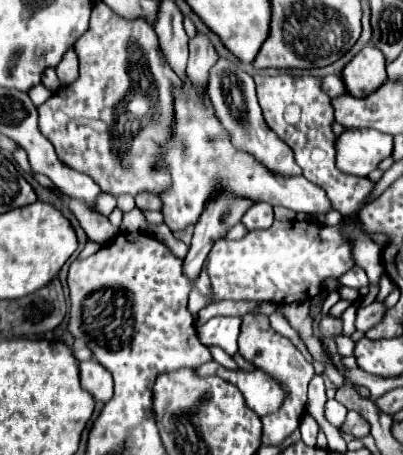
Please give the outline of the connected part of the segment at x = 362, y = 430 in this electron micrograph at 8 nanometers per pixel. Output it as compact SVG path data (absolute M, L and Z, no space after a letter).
M349 411L341 431L343 433L355 433L355 437L365 437L371 433L371 427L367 427L367 421L357 411Z

